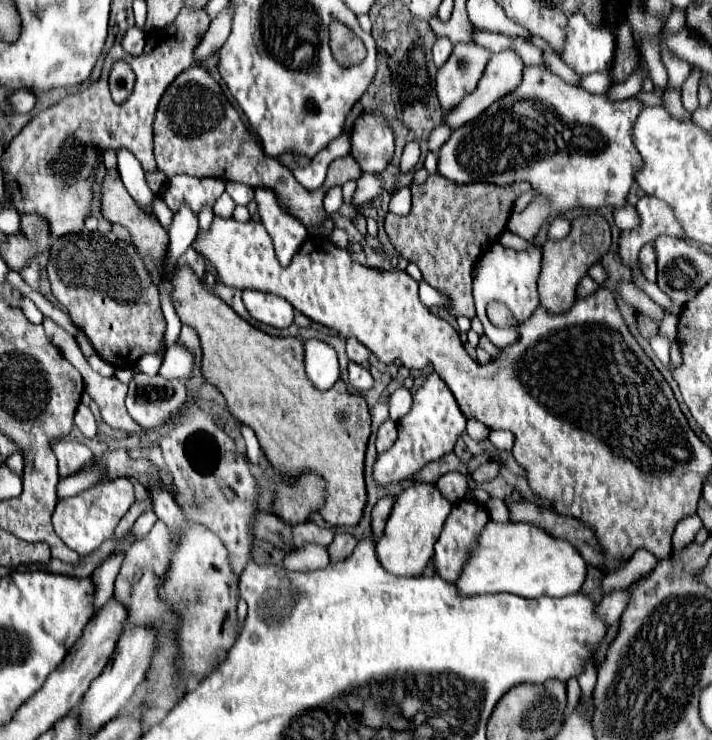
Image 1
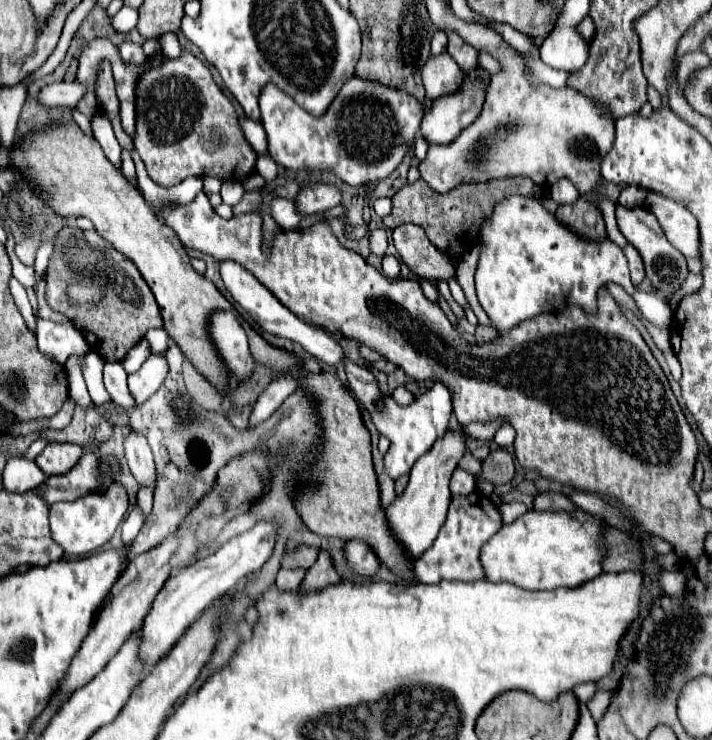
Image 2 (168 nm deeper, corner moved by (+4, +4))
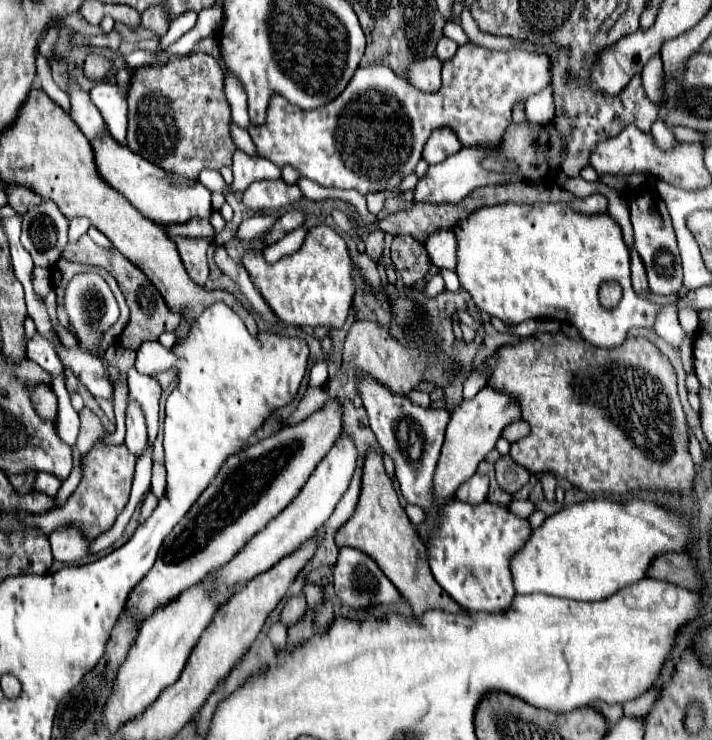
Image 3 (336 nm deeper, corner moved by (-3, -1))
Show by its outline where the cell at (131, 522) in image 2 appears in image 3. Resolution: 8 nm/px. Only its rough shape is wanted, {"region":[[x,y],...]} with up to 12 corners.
{"region":[[150,492],[142,506],[138,524],[144,524],[154,512],[158,500]]}

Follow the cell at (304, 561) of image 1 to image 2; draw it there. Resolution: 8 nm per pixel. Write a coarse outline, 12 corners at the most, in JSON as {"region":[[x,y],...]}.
{"region":[[281,569],[279,591],[295,591],[305,577],[303,569]]}

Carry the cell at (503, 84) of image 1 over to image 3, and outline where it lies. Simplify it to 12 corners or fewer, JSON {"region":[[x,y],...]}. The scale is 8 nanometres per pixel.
{"region":[[436,128],[422,158],[438,164],[456,154],[462,144],[452,128]]}

